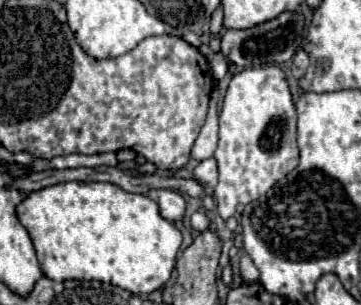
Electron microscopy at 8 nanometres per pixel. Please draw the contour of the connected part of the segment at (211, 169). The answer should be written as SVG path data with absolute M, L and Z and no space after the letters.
M213 157L201 161L201 163L195 167L195 171L193 171L193 177L195 177L197 181L203 181L203 183L207 183L207 185L211 185L211 187L217 185L217 175L219 175L219 171L217 171L217 161L215 161Z

